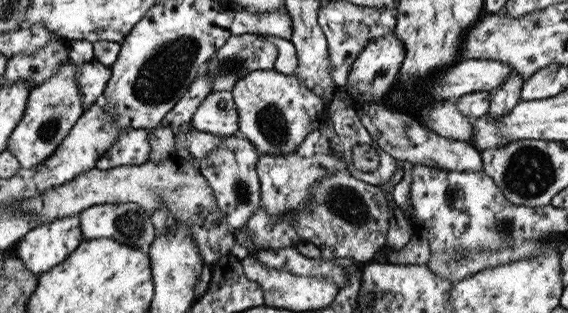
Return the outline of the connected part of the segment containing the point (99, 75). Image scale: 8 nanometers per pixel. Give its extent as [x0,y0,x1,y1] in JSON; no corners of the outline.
[77,58,111,110]

